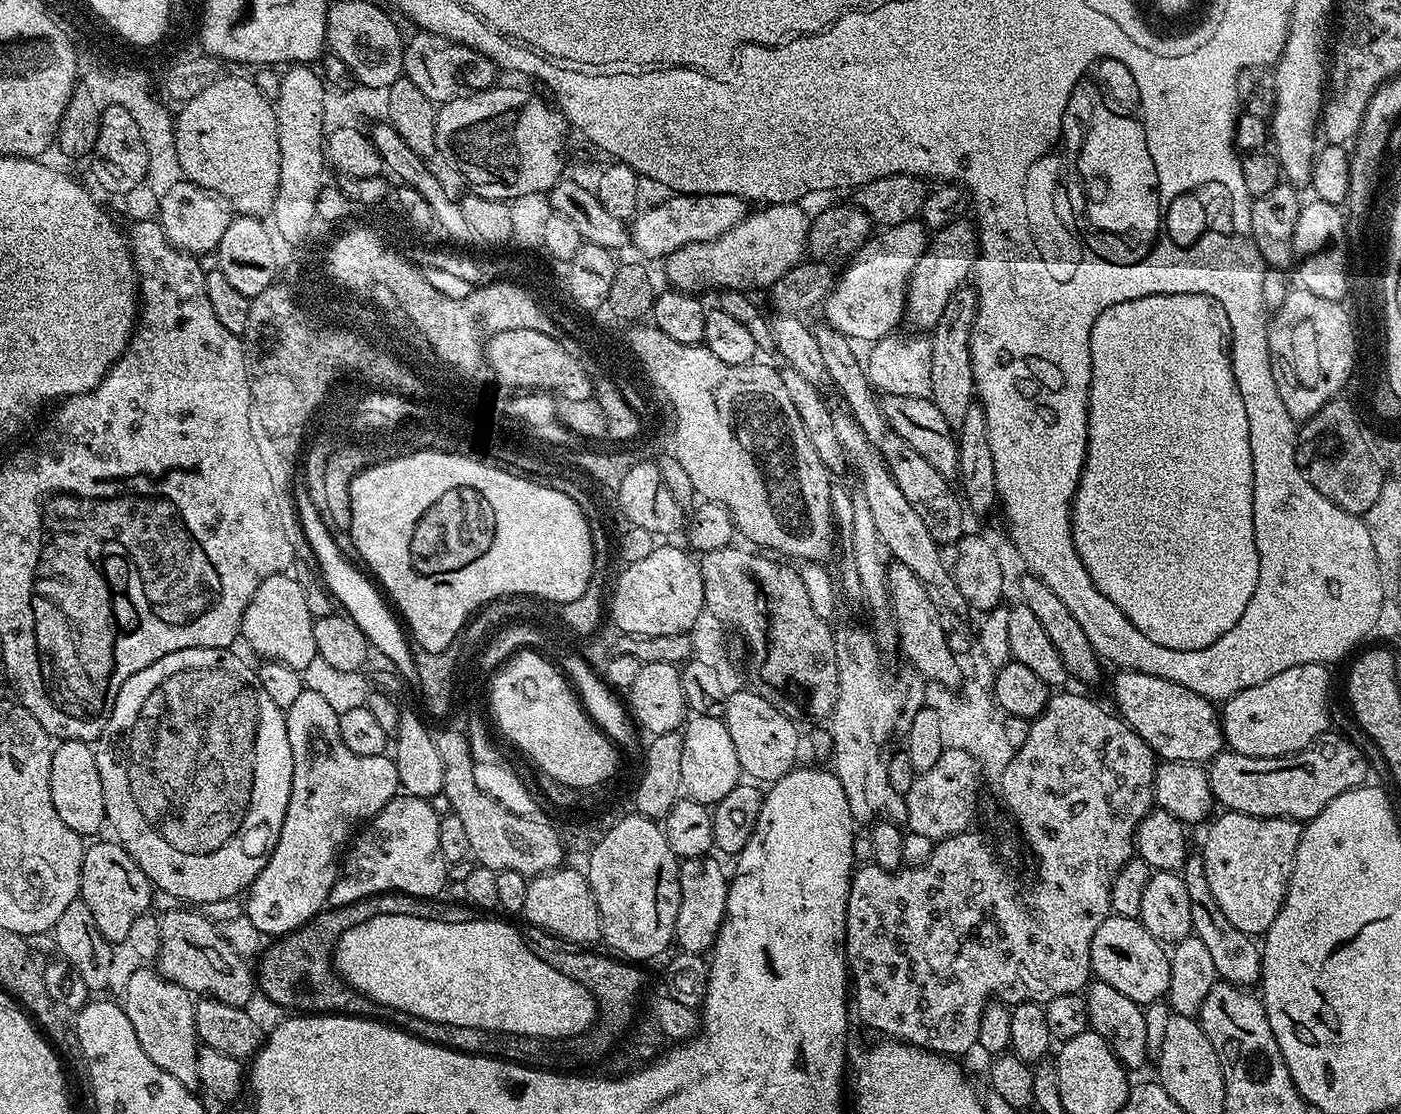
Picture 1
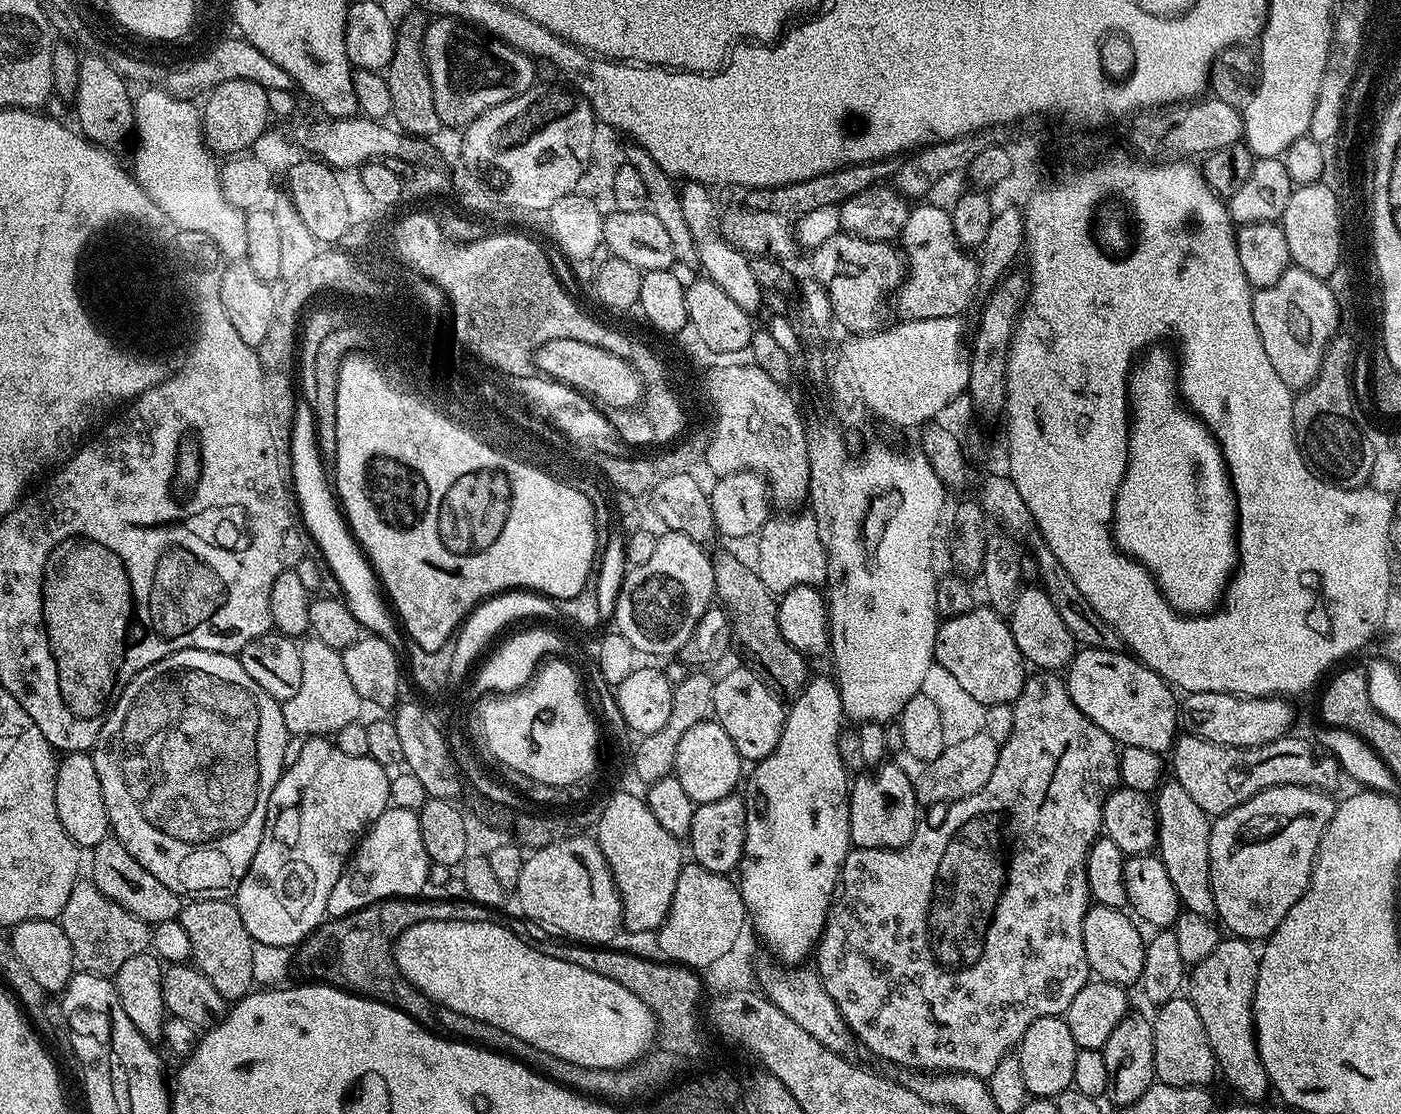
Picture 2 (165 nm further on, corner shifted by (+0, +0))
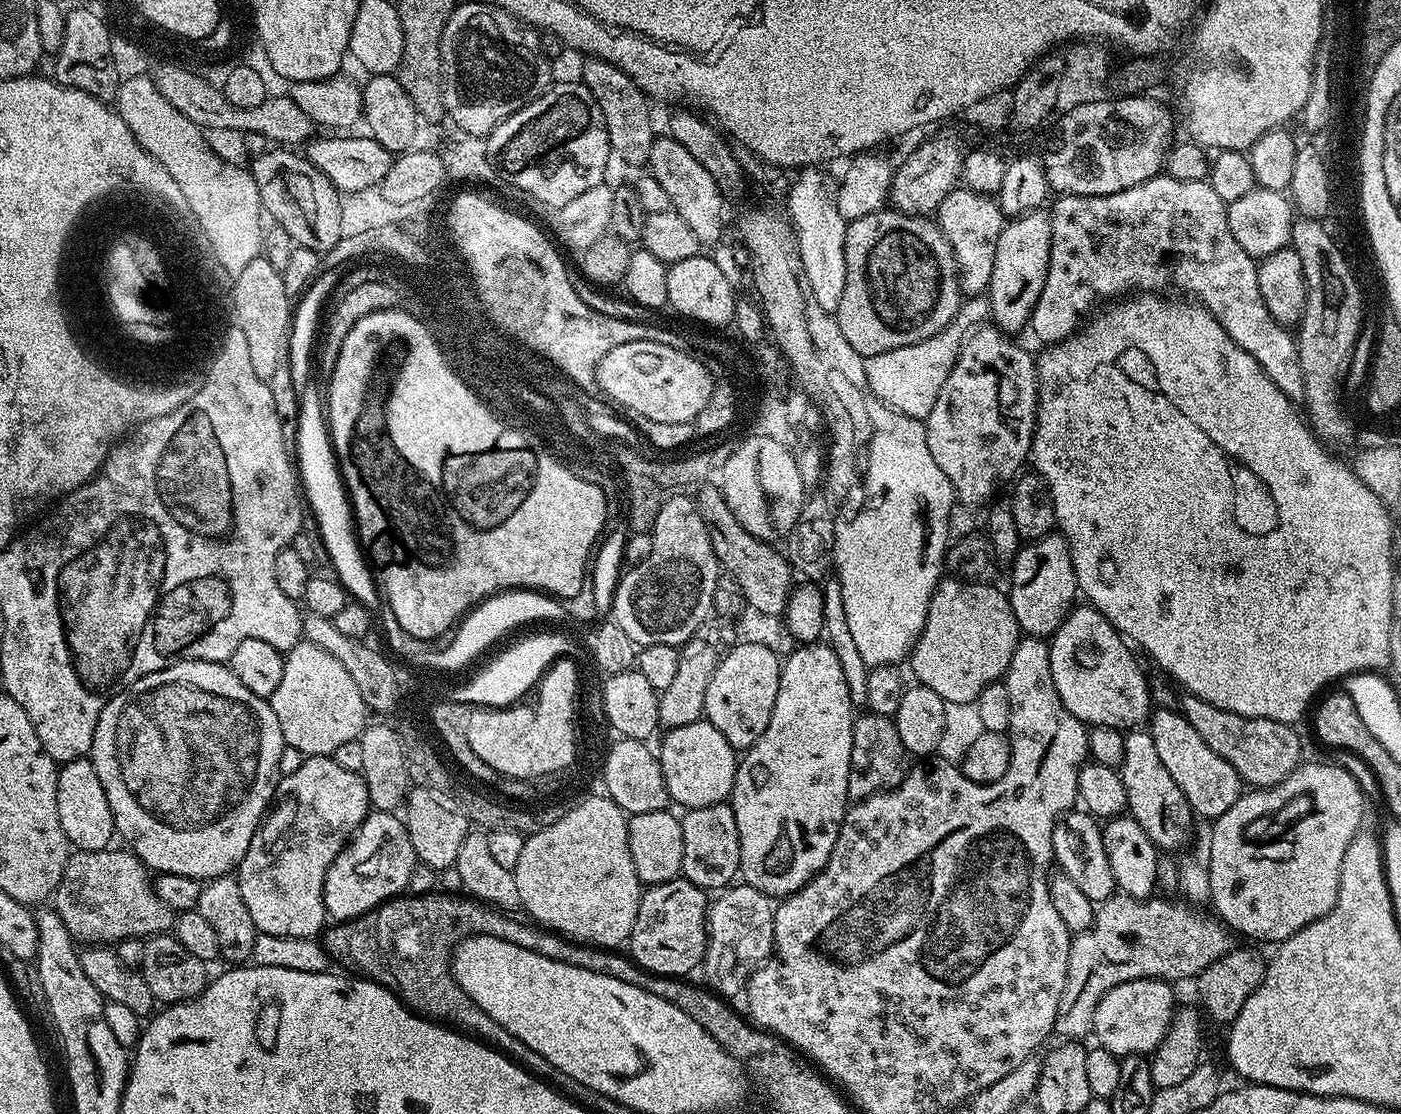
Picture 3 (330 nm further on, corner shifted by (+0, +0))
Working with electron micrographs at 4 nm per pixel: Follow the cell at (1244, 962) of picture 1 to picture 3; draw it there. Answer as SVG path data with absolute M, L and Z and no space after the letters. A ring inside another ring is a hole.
M1139 727L1124 732L1124 749L1118 771L1126 786L1128 812L1136 819L1138 826L1146 830L1150 842L1163 851L1164 848L1168 852L1175 848L1183 849L1194 832L1194 813L1190 802L1186 802L1186 794L1178 790L1178 782L1174 782L1166 766L1162 766L1162 757L1154 746L1151 731Z

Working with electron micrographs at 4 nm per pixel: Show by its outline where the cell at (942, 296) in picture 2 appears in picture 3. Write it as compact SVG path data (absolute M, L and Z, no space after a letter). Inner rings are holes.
M958 186L942 200L936 211L936 218L956 254L961 291L968 296L985 293L994 268L998 238L1006 220L999 203L985 193Z

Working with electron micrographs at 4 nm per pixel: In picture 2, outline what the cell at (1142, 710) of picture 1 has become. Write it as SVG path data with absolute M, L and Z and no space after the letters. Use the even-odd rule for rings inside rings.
M1081 647L1067 666L1066 683L1074 706L1078 706L1078 710L1082 710L1082 714L1086 714L1086 718L1090 718L1094 726L1102 726L1102 730L1106 730L1106 734L1110 734L1117 745L1154 750L1161 754L1171 749L1178 735L1177 693L1170 687L1169 681L1161 678L1158 672L1147 668L1143 659L1124 650L1111 652Z

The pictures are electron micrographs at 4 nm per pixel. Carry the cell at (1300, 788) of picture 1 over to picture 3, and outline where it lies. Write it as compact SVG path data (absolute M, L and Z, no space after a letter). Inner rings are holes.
M1156 708L1150 716L1150 731L1154 738L1154 746L1158 755L1162 757L1162 766L1178 782L1178 790L1186 794L1186 802L1190 802L1193 813L1200 818L1215 818L1226 814L1230 806L1242 795L1242 781L1240 775L1202 738L1198 738L1198 730L1186 722L1186 718L1172 708Z

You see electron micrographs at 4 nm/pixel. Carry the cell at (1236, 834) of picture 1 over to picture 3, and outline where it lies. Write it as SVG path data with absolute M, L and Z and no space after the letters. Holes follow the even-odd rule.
M1301 763L1282 782L1278 782L1269 788L1257 788L1255 790L1245 791L1236 799L1234 806L1226 810L1226 814L1215 817L1212 824L1213 841L1211 843L1210 855L1210 894L1211 907L1215 915L1233 933L1241 932L1244 936L1249 936L1252 940L1273 940L1279 942L1298 934L1310 922L1322 918L1332 909L1338 899L1338 890L1340 889L1340 871L1342 870L1342 858L1346 854L1346 846L1361 831L1364 820L1364 796L1360 793L1360 784L1343 768L1340 764L1308 764Z

